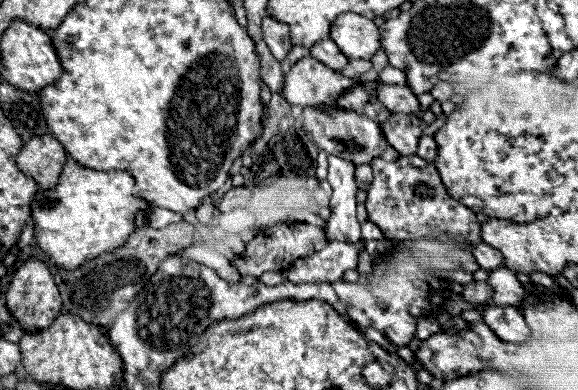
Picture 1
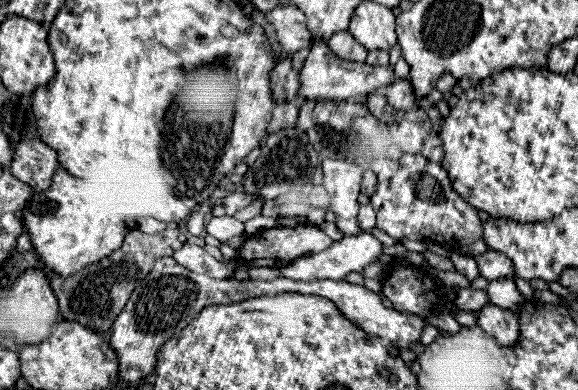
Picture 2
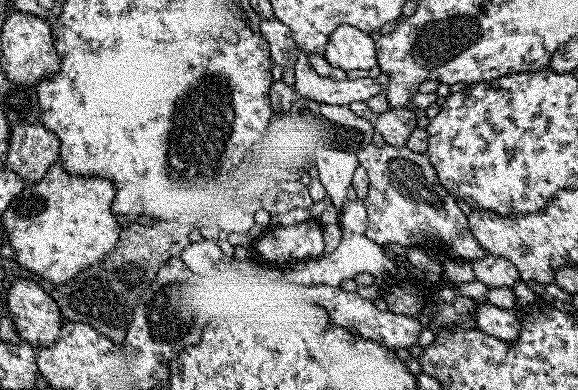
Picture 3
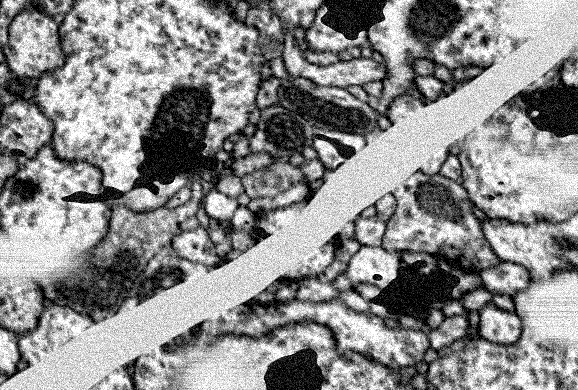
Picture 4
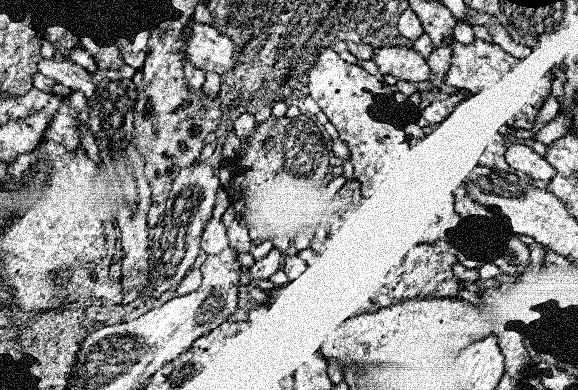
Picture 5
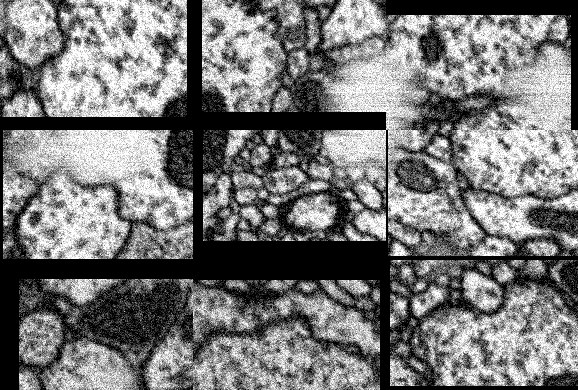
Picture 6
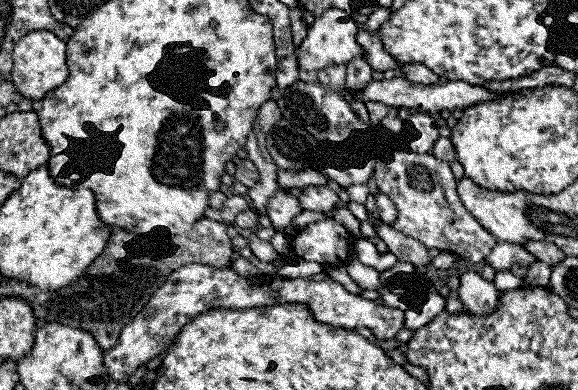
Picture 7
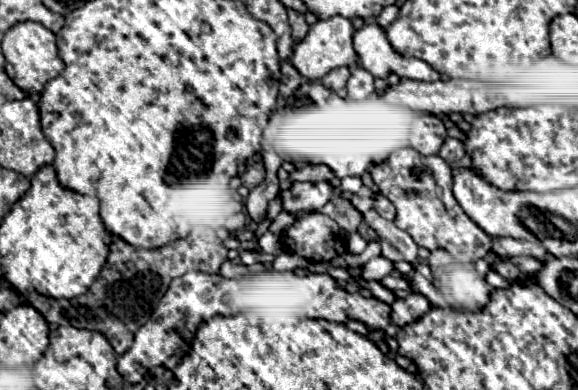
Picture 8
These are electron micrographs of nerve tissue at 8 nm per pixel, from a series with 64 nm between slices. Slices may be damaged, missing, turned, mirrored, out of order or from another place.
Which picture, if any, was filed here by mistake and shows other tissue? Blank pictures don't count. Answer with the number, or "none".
5

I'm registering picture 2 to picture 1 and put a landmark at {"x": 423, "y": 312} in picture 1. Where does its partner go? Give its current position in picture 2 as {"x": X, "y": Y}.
{"x": 428, "y": 318}

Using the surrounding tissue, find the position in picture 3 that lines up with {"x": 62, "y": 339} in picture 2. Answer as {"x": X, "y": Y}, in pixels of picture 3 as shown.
{"x": 75, "y": 338}

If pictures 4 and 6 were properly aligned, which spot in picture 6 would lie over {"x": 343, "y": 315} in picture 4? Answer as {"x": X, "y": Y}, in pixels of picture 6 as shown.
{"x": 330, "y": 308}

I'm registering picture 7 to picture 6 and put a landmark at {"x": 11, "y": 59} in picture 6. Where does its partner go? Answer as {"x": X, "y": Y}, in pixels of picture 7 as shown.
{"x": 14, "y": 92}

